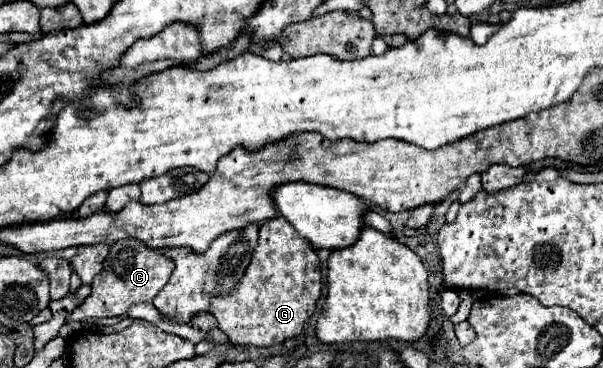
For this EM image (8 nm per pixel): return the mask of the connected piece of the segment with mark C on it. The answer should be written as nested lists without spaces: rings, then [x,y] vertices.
[[[135,238],[111,244],[111,250],[103,262],[103,270],[93,278],[93,284],[91,284],[93,290],[85,298],[85,302],[75,310],[77,318],[73,320],[119,316],[137,302],[151,302],[159,294],[159,290],[167,284],[173,272],[173,262],[161,252],[163,250],[147,248],[143,242]]]

